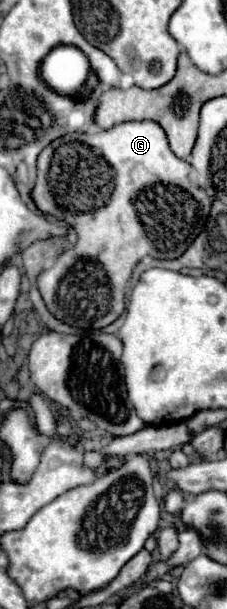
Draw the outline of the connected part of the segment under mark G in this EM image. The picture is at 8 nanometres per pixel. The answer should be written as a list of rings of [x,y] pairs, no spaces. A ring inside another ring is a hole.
[[[99,83],[92,94],[84,100],[75,101],[75,99],[69,96],[69,99],[71,99],[71,113],[69,113],[69,116],[71,116],[71,118],[79,118],[79,131],[67,133],[67,135],[63,135],[63,137],[59,137],[59,139],[51,141],[51,143],[39,153],[39,159],[37,159],[37,181],[35,181],[35,187],[31,189],[31,197],[33,197],[35,205],[37,205],[43,213],[55,215],[57,219],[65,221],[67,225],[71,225],[71,227],[77,231],[77,243],[75,243],[75,247],[69,249],[69,251],[65,251],[65,253],[61,253],[51,269],[39,273],[39,277],[37,277],[37,287],[39,287],[39,291],[41,291],[41,297],[43,297],[43,301],[45,301],[47,309],[49,309],[57,319],[61,319],[61,321],[65,321],[65,323],[69,323],[69,325],[73,325],[73,327],[79,327],[79,329],[103,329],[103,327],[107,327],[109,323],[113,323],[113,321],[123,313],[123,309],[125,309],[125,283],[127,283],[127,279],[131,277],[131,271],[133,271],[133,267],[137,265],[137,261],[139,261],[141,257],[145,257],[145,255],[151,255],[151,257],[155,257],[155,259],[177,259],[179,255],[183,255],[183,251],[193,243],[193,239],[195,239],[195,237],[201,233],[201,229],[205,227],[205,219],[207,219],[209,209],[211,209],[211,197],[209,197],[209,193],[191,183],[191,179],[189,179],[191,165],[189,165],[185,159],[179,159],[179,157],[169,149],[167,135],[165,135],[163,127],[159,127],[159,123],[155,123],[155,121],[127,121],[127,123],[119,123],[119,125],[115,125],[115,127],[111,127],[111,129],[101,129],[101,127],[99,127],[97,131],[91,131],[91,127],[97,125],[97,123],[95,123],[95,111],[97,111],[97,107],[99,107],[99,97],[101,97],[107,89],[113,89],[113,87],[109,87],[109,85],[105,85],[105,83]],[[139,193],[145,193],[145,223],[141,221],[139,211],[137,211],[137,205],[135,205],[135,203],[137,203],[135,197],[137,197]]]

